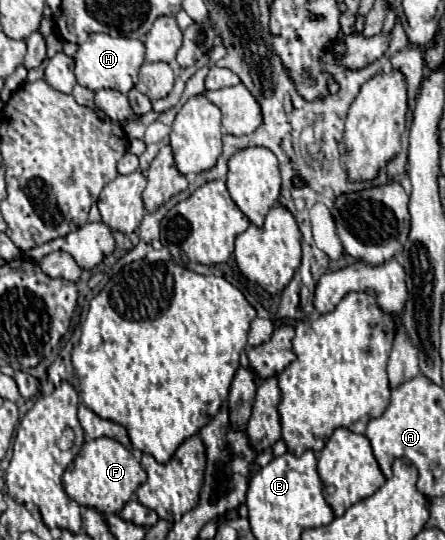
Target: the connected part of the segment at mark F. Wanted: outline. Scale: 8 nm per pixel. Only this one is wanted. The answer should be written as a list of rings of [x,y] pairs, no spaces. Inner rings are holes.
[[[112,438],[86,440],[76,460],[64,472],[64,490],[80,506],[94,508],[100,514],[118,514],[124,504],[134,496],[136,488],[146,482],[146,472],[128,448]]]

